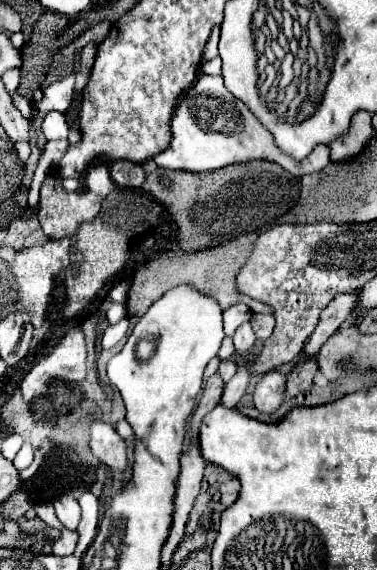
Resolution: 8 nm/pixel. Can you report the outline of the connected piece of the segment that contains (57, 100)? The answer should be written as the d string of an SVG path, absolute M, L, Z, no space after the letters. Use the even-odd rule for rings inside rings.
M75 70L61 82L61 84L51 84L45 92L43 92L43 100L41 102L33 102L33 120L37 124L37 132L39 126L43 122L43 116L49 110L59 110L65 112L73 100L73 84L75 84Z

